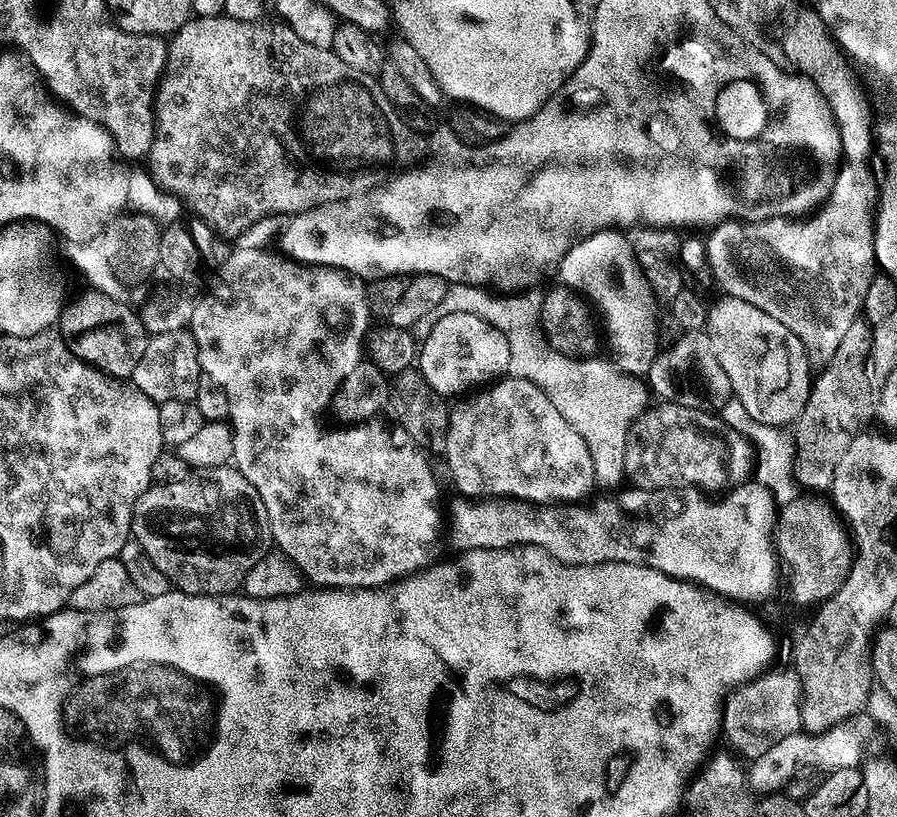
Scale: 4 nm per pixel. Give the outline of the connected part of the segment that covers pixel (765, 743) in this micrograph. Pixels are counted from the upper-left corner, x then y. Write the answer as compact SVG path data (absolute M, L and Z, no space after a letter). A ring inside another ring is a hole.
M770 670L751 680L741 688L733 689L724 704L722 732L733 746L735 755L751 762L758 759L770 746L782 742L782 738L801 731L800 679L795 670L776 672Z

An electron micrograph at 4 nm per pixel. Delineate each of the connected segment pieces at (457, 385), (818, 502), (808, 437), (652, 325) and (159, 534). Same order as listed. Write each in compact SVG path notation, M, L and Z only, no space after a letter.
M446 314L446 318L434 322L430 334L423 336L418 344L419 370L429 386L445 398L459 397L485 382L503 377L512 363L508 333L478 318L478 314Z
M800 494L795 500L783 505L779 509L776 527L774 529L774 547L778 553L779 559L785 565L796 564L796 568L800 568L800 576L804 576L804 580L808 580L808 572L812 572L812 584L816 584L816 601L824 601L824 592L832 595L839 590L842 582L846 578L846 574L852 565L852 557L854 555L854 541L850 535L849 529L846 527L845 521L839 512L827 499L824 500L820 494Z
M858 318L850 322L838 350L834 352L834 358L826 365L824 372L815 377L812 391L808 394L808 401L802 410L800 419L795 421L794 429L794 460L798 467L794 472L794 479L801 489L804 490L828 490L831 489L834 478L834 466L838 466L838 458L846 454L850 442L865 431L864 428L878 412L878 396L874 391L874 383L869 369L871 358L871 346L873 336L873 325L867 320Z
M620 230L595 232L589 239L579 240L562 258L559 276L559 283L563 287L571 288L581 297L589 296L600 307L619 367L635 377L643 377L658 355L658 301L652 293L650 282L643 280L644 271L640 269L638 255L631 248L625 233Z
M234 466L217 468L211 476L212 480L205 484L195 478L169 484L153 483L144 496L138 498L132 515L131 539L137 540L142 550L146 550L150 562L166 574L173 589L191 596L235 593L243 585L246 574L250 574L255 564L262 562L264 555L274 548L270 518L258 490L254 490L254 486L250 486L250 482L246 482L244 475Z

